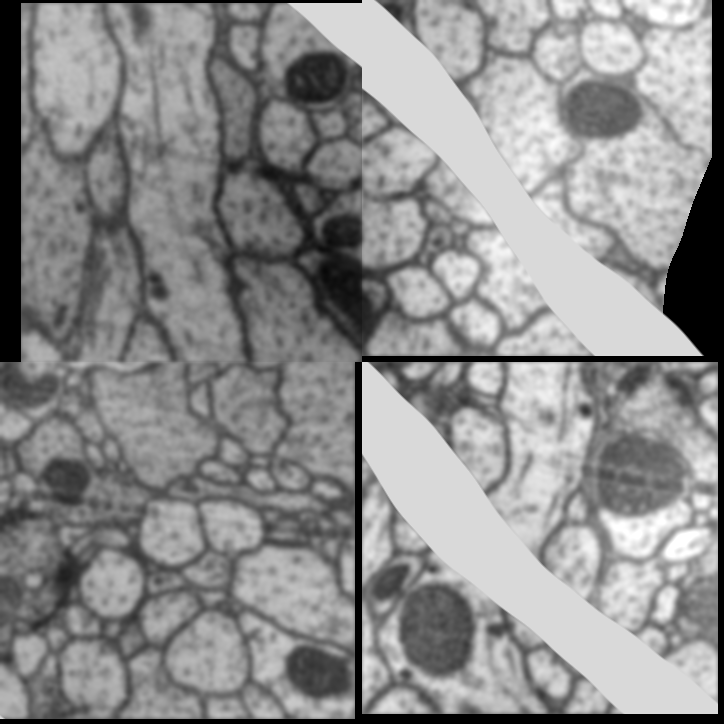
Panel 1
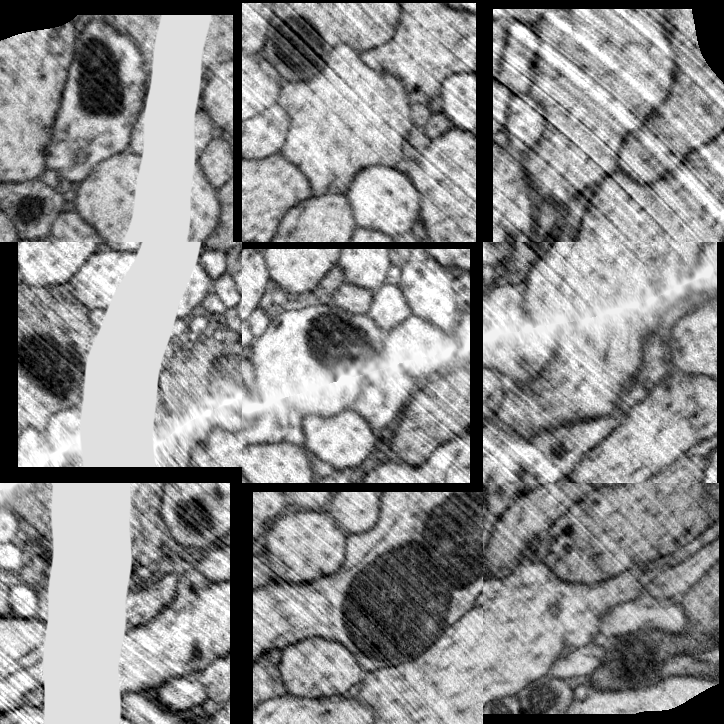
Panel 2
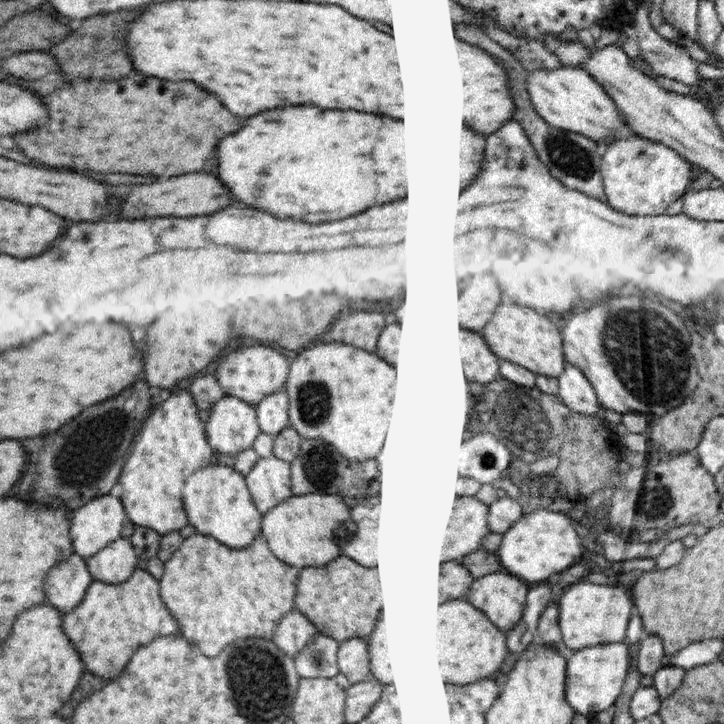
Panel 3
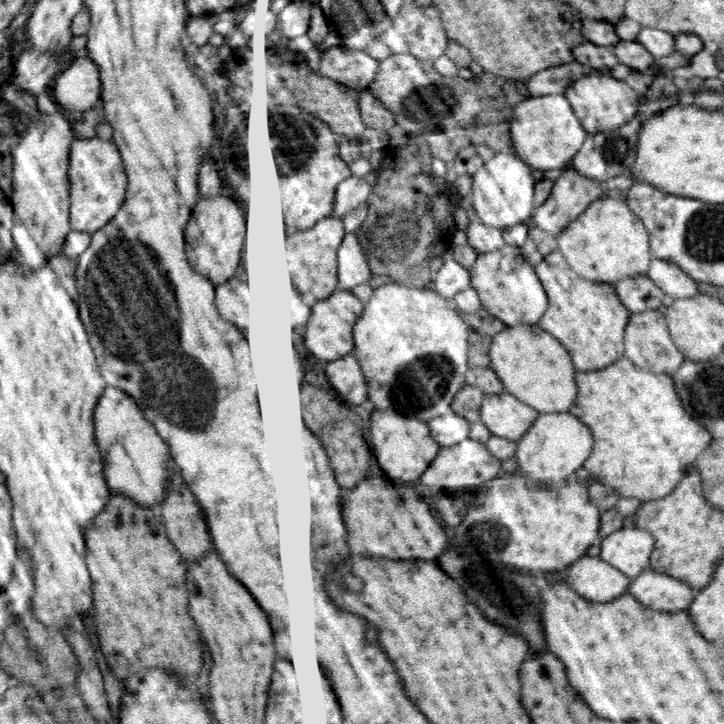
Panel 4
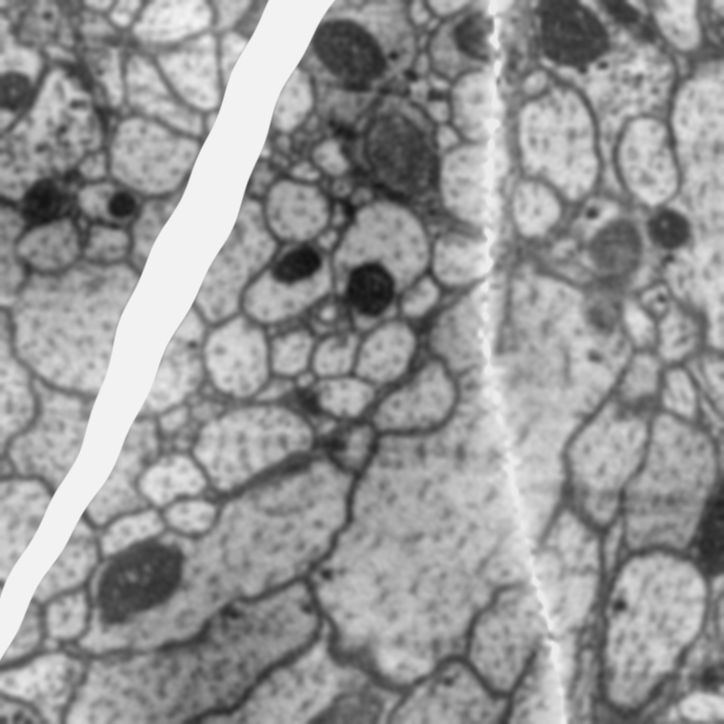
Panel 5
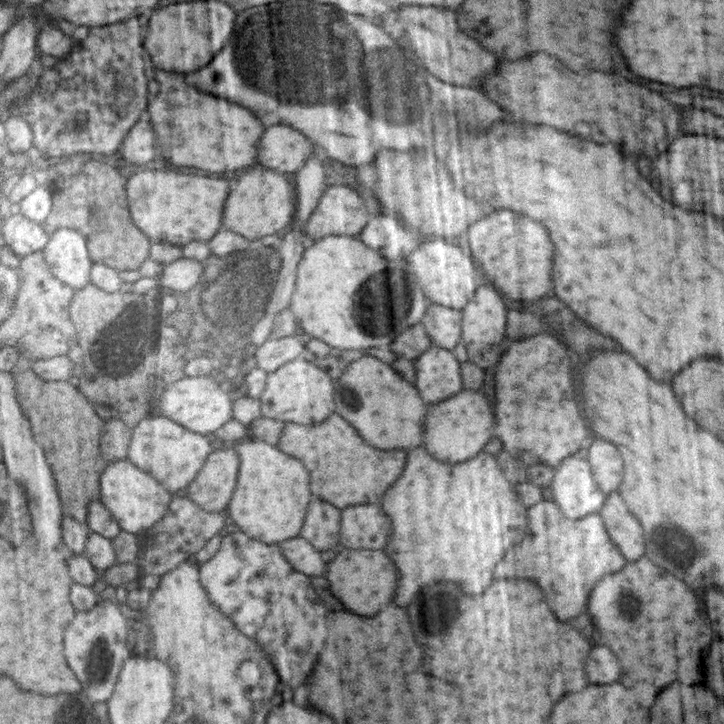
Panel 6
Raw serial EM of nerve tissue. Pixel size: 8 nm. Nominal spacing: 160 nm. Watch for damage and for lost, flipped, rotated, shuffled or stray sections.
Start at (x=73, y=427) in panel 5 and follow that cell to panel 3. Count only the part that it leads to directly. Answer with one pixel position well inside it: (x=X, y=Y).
(x=113, y=620)

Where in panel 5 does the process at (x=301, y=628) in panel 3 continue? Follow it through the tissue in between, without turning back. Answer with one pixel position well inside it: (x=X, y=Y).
(x=104, y=244)

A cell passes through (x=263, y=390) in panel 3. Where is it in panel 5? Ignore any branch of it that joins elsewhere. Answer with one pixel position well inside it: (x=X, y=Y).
(x=386, y=353)

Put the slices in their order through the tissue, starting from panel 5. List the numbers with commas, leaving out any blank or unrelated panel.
5, 6, 2, 4, 1, 3

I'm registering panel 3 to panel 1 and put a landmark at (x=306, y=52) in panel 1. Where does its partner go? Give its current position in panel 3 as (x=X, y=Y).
(x=346, y=402)

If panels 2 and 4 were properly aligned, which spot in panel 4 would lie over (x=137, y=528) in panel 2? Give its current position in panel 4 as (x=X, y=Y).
(x=284, y=80)

